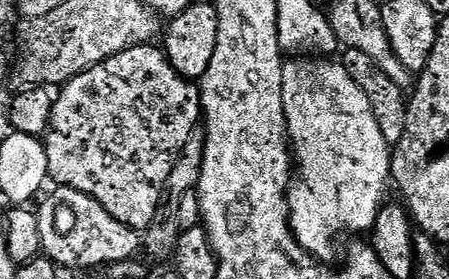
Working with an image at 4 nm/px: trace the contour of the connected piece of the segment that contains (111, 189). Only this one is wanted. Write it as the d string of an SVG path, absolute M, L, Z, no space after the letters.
M160 46L132 47L79 73L56 92L48 130L43 135L48 178L52 182L54 179L54 184L87 193L111 217L134 227L138 233L144 232L155 220L164 185L178 166L181 150L188 145L202 119L200 86L184 79L169 64Z

